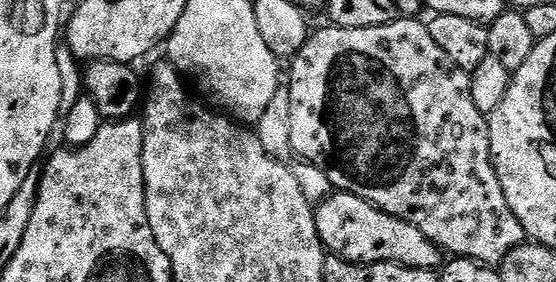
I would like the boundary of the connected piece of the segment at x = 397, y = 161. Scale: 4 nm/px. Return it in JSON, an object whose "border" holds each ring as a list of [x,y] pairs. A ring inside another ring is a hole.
{"border":[[[396,17],[390,23],[376,27],[336,27],[327,25],[324,31],[319,31],[308,38],[303,48],[290,60],[291,84],[286,88],[289,93],[289,137],[296,155],[305,162],[321,169],[329,177],[332,188],[336,192],[356,195],[380,207],[398,219],[404,219],[419,227],[429,241],[439,246],[440,251],[451,257],[473,259],[484,265],[498,265],[503,258],[525,242],[521,229],[521,221],[513,217],[513,209],[509,209],[509,201],[505,201],[505,193],[501,193],[501,181],[497,181],[495,166],[491,160],[491,142],[489,141],[488,116],[477,109],[473,101],[471,76],[447,56],[429,37],[427,23],[415,17]]]}

